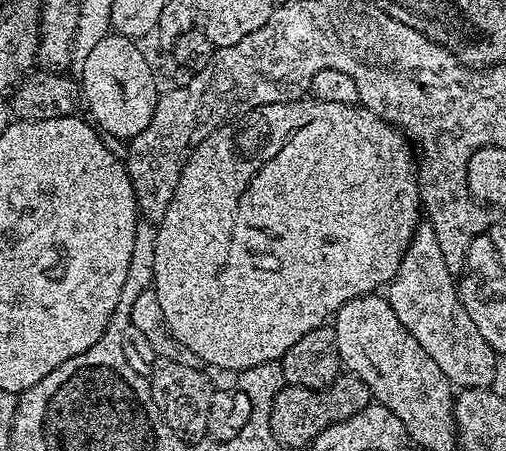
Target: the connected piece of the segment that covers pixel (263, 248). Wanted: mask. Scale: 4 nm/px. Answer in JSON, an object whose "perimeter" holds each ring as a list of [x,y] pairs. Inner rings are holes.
{"perimeter":[[[315,99],[283,101],[251,109],[235,124],[221,125],[214,130],[197,149],[189,152],[174,199],[170,199],[170,207],[156,231],[152,283],[158,303],[162,303],[162,315],[169,333],[190,347],[197,362],[205,366],[217,365],[220,369],[233,371],[249,369],[258,367],[258,363],[279,361],[294,343],[307,332],[323,326],[350,299],[383,290],[398,271],[416,226],[422,221],[418,161],[415,156],[412,158],[412,153],[413,146],[401,130],[359,104],[326,103]]]}

